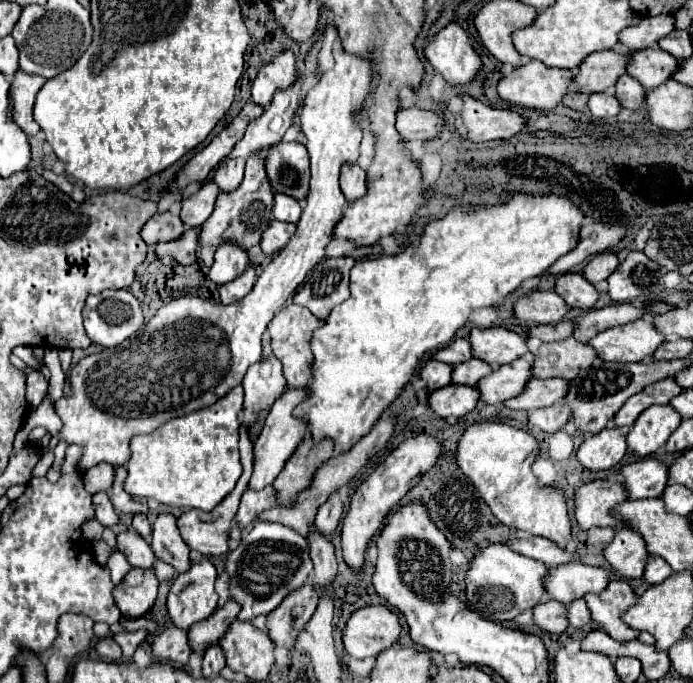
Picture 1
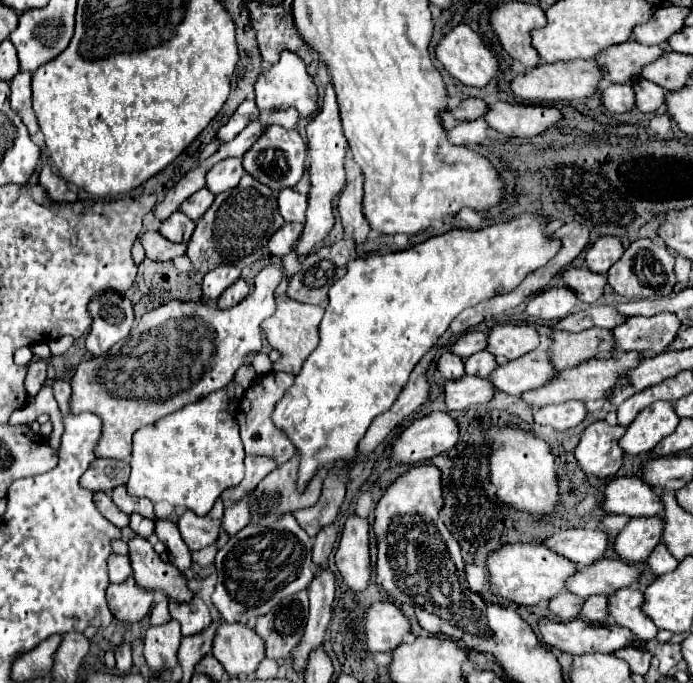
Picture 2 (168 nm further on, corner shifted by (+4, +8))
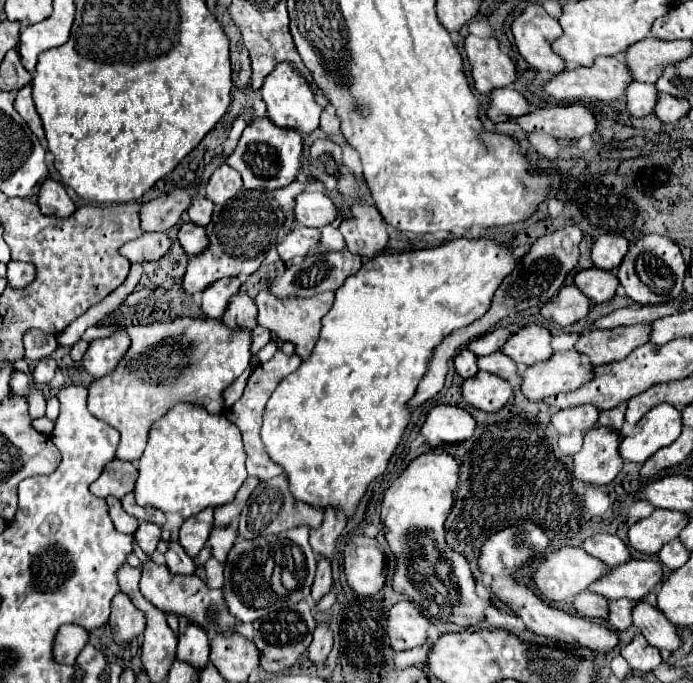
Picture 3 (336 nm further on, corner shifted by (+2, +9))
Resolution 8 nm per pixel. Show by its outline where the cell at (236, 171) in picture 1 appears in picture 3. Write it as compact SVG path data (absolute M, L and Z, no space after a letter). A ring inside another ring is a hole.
M228 164L218 166L206 182L206 198L216 206L224 206L232 196L236 196L242 188L240 174L232 170Z

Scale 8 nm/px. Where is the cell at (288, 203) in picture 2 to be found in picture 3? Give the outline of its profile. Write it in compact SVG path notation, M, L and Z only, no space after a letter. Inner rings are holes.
M316 190L316 192L304 192L296 198L294 216L298 226L324 228L336 220L338 210L324 192Z

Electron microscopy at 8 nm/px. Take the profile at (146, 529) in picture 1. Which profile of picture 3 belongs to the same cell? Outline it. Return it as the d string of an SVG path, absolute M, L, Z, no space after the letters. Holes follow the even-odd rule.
M142 522L140 528L136 530L134 538L136 538L138 546L142 548L142 552L146 556L152 556L152 552L156 550L156 544L160 540L160 526L156 526L152 522Z

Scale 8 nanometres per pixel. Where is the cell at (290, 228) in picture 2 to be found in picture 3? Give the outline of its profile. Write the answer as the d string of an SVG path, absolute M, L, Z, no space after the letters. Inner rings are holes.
M298 226L290 234L286 234L284 242L278 244L278 254L282 260L292 260L292 258L304 258L310 254L314 246L320 244L322 232L318 228L306 228Z

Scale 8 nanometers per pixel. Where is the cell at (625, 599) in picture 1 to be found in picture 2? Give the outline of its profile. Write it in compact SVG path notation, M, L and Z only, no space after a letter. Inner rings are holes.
M634 587L618 589L608 599L608 615L614 619L616 625L630 629L638 639L652 641L658 633L658 627L642 613L642 593Z

